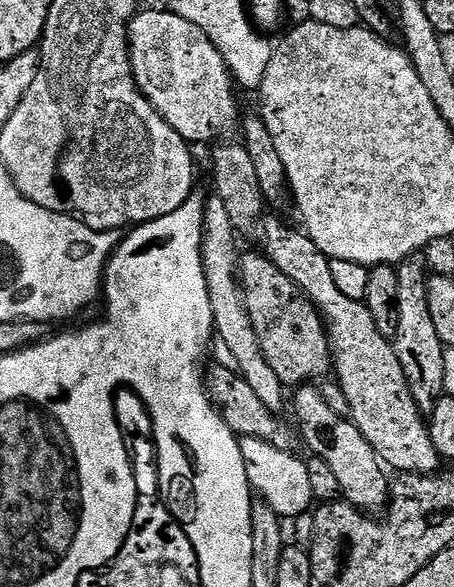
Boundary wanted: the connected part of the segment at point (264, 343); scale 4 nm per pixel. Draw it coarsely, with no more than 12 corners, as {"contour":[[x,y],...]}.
{"contour":[[262,252],[239,257],[248,316],[286,388],[331,373],[309,295]]}

